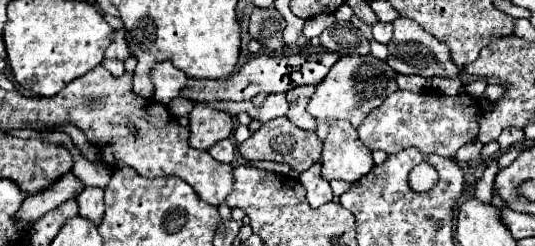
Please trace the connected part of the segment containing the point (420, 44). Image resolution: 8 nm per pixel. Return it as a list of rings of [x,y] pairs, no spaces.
[[[397,17],[393,21],[395,33],[389,47],[389,57],[387,63],[391,65],[391,69],[405,73],[405,75],[421,75],[427,79],[433,77],[449,77],[449,79],[457,79],[461,73],[461,67],[457,67],[455,63],[451,63],[451,53],[447,49],[447,45],[443,45],[441,41],[437,41],[435,37],[431,37],[431,33],[427,33],[423,27],[419,27],[415,21],[405,19],[405,17]]]

